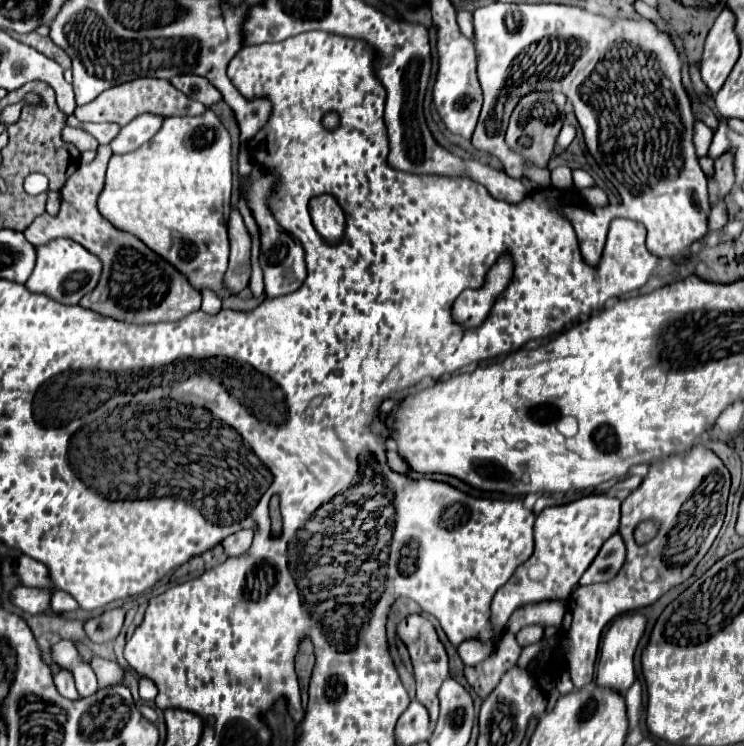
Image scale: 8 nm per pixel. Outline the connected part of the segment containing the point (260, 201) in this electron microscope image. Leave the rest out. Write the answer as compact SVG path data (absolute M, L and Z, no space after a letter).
M272 171L262 173L260 179L252 181L246 189L246 197L248 197L248 205L252 209L252 215L256 219L256 223L260 225L260 241L262 241L262 251L260 251L260 267L264 271L264 285L266 285L266 295L268 297L280 297L286 293L296 291L302 281L306 279L306 265L304 265L304 249L300 245L300 241L292 237L292 233L288 233L286 229L280 227L280 223L276 223L272 211L270 211L270 197L276 189L278 177Z

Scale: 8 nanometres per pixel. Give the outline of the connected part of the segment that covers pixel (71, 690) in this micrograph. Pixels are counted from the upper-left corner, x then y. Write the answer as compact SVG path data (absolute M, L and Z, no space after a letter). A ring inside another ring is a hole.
M64 673L54 675L54 683L56 683L56 687L58 687L58 691L60 691L62 697L66 697L66 699L78 699L78 693L76 693L74 683L66 683L66 681L64 681Z

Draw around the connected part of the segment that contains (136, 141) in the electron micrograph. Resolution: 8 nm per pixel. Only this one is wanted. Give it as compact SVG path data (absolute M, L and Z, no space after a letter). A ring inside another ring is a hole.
M142 113L140 117L134 117L132 123L124 125L120 129L120 133L116 135L116 139L110 143L114 153L128 153L138 149L140 145L144 145L146 141L150 141L156 131L162 127L164 117L160 115L152 115L152 113Z

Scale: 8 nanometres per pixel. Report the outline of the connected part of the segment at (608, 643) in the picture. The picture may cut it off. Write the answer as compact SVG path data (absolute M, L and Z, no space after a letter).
M630 613L630 615L622 615L618 619L614 619L614 623L610 625L610 629L604 635L602 641L602 651L600 651L600 659L598 659L598 669L596 669L596 685L604 687L604 689L612 689L614 693L624 695L632 683L636 681L634 675L634 651L638 647L638 641L642 637L646 629L646 617L640 613Z

